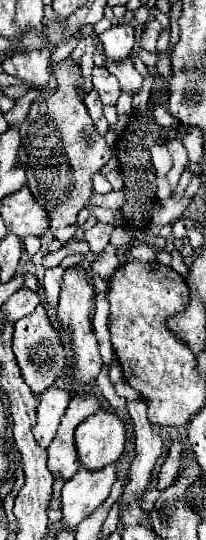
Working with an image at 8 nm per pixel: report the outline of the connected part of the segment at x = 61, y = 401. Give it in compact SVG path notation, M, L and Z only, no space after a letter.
M49 387L41 397L39 397L39 409L37 409L37 423L33 427L33 435L37 443L47 449L49 443L55 439L59 421L69 405L71 393L59 387Z

